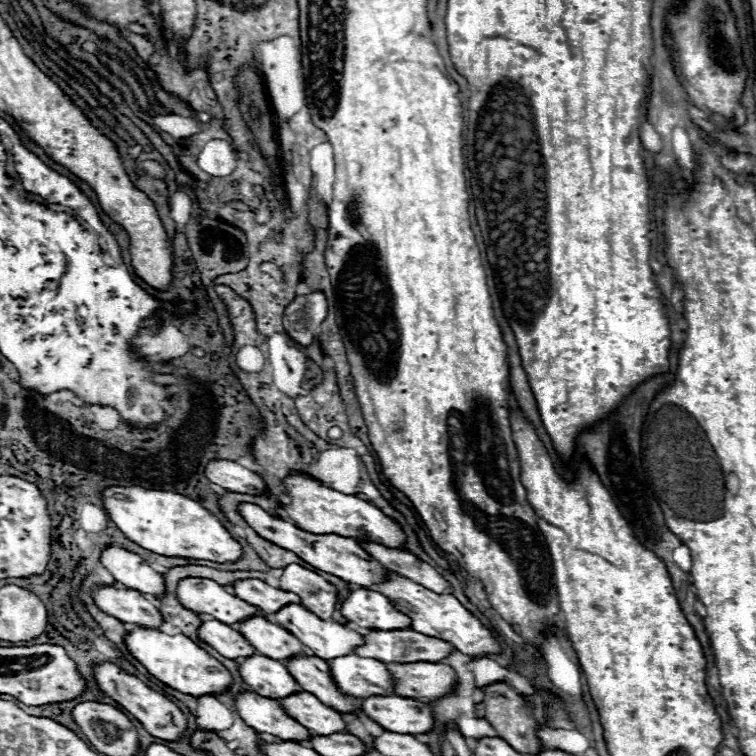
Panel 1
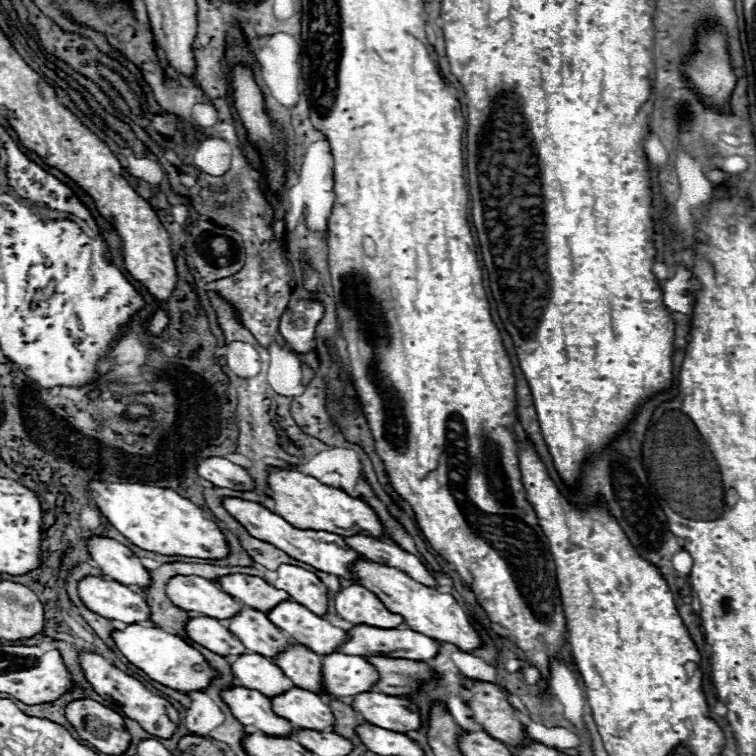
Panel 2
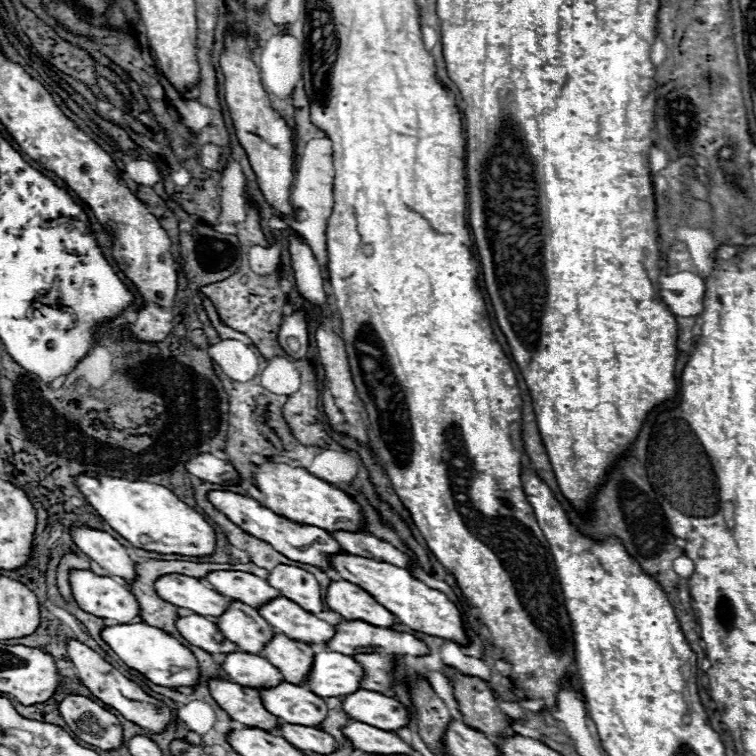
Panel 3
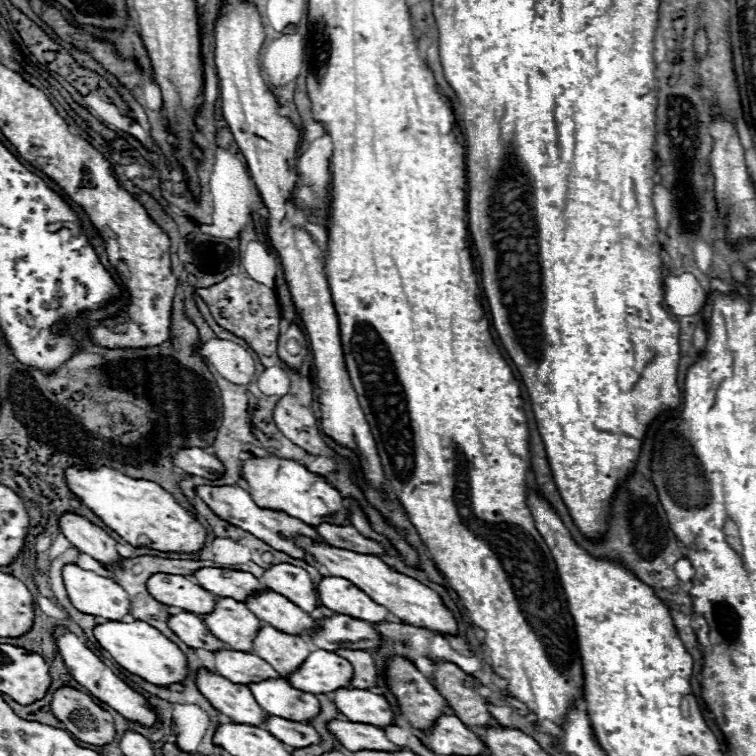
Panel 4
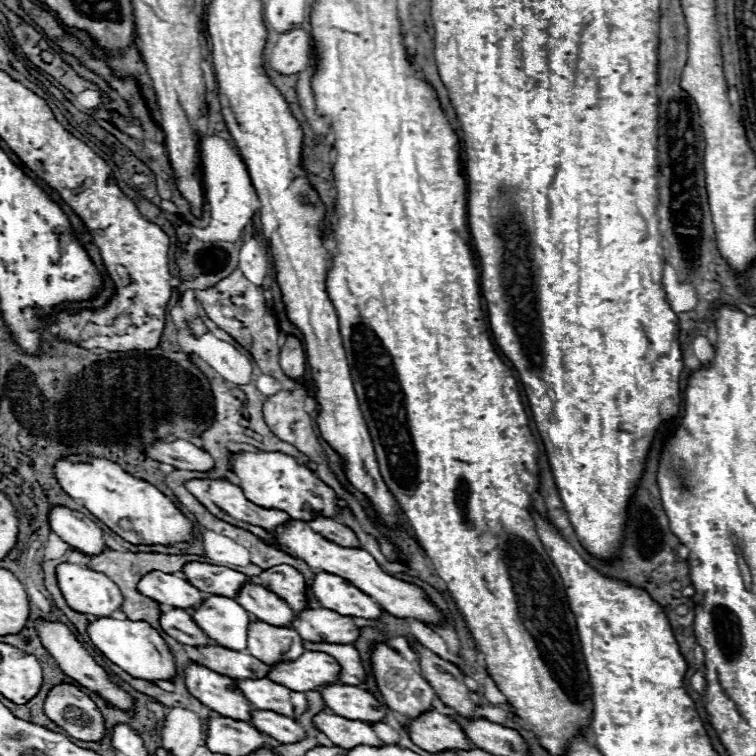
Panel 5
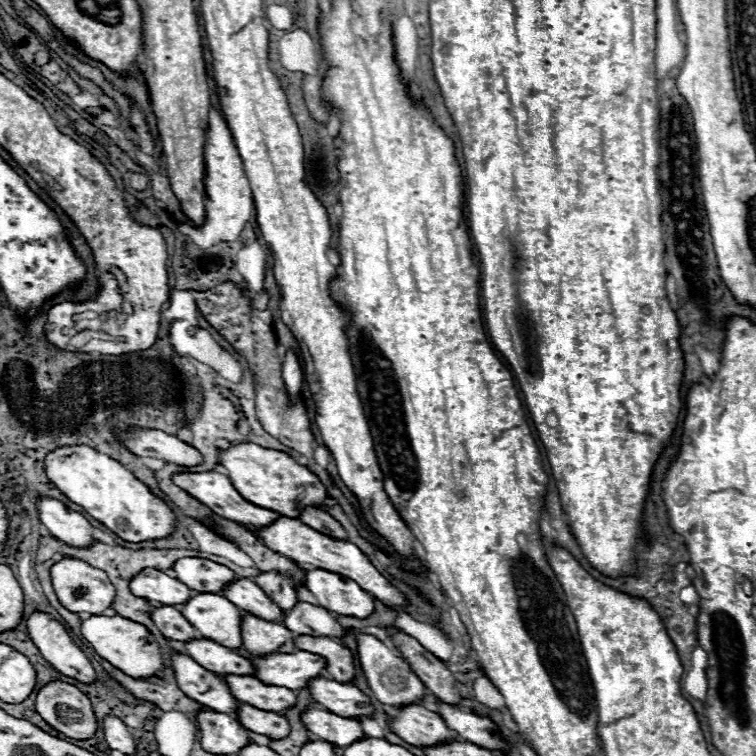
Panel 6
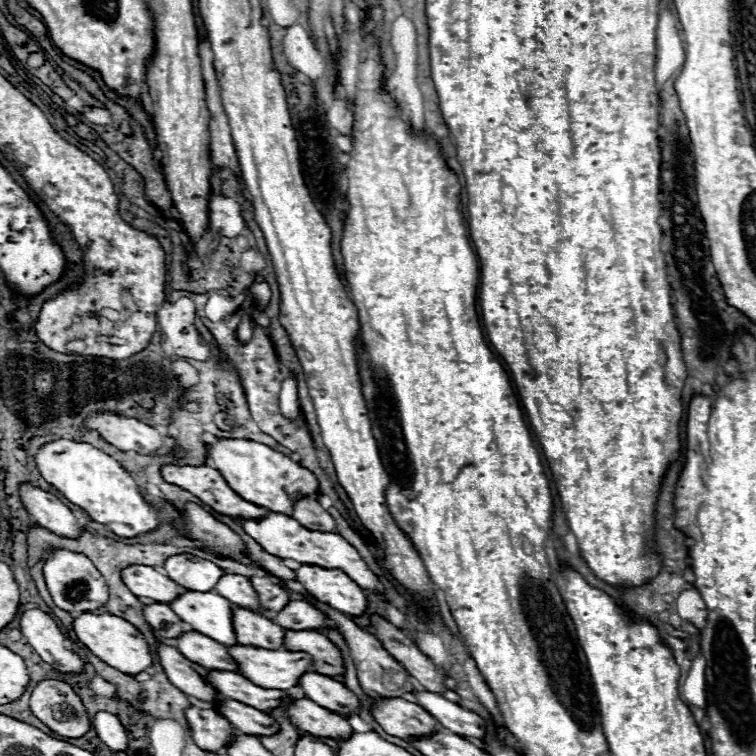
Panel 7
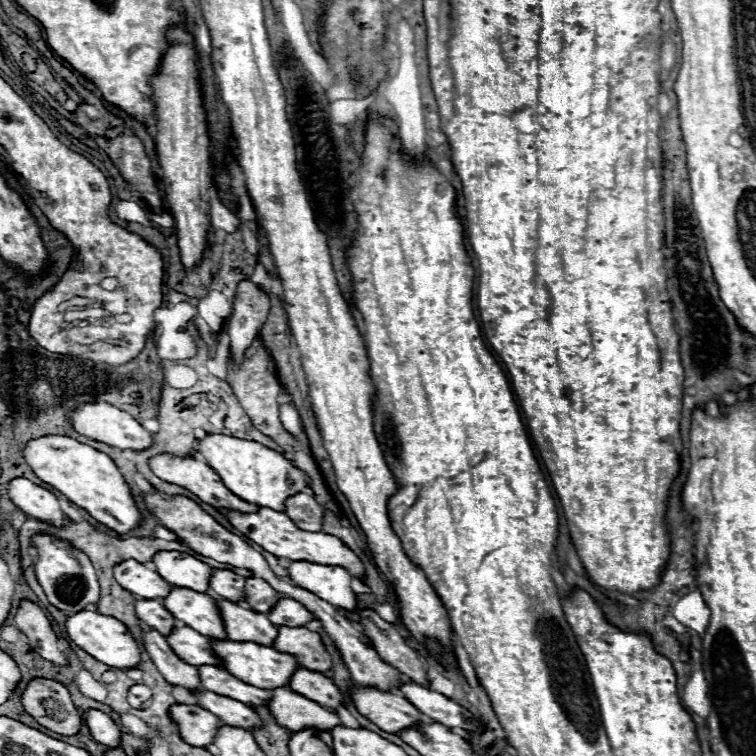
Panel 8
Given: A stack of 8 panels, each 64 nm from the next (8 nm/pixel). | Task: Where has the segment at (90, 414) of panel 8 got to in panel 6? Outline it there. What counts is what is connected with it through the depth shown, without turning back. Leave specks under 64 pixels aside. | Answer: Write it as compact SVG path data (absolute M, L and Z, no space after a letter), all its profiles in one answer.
M134 430L130 436L120 434L120 438L122 444L138 456L158 458L162 462L172 462L178 466L196 466L204 460L196 448L160 430Z

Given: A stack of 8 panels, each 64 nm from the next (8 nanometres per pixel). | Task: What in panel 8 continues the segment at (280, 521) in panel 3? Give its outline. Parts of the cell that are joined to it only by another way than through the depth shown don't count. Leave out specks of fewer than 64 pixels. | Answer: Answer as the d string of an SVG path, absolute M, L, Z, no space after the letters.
M160 454L156 458L150 460L150 468L152 472L164 480L164 482L170 482L170 484L176 484L176 486L182 486L186 490L190 490L192 494L196 494L202 502L214 506L216 510L224 510L224 508L232 508L236 512L258 512L258 506L238 498L236 494L232 494L224 482L220 480L220 476L202 460L196 460L196 458L178 458L178 456L170 456L170 454Z

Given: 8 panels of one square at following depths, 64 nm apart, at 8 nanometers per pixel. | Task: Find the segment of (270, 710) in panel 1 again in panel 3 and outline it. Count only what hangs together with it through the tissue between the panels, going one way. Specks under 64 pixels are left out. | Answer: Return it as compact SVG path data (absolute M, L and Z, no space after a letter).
M210 680L208 686L212 698L230 714L232 720L266 732L280 728L282 720L264 708L260 692L254 688L246 688L228 680Z

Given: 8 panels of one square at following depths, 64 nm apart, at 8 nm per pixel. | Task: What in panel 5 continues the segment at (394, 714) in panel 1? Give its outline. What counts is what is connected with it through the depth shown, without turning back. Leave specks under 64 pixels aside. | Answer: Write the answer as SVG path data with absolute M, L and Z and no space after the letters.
M332 684L320 688L326 706L348 720L364 720L366 724L382 722L388 708L376 700L374 694L348 684Z

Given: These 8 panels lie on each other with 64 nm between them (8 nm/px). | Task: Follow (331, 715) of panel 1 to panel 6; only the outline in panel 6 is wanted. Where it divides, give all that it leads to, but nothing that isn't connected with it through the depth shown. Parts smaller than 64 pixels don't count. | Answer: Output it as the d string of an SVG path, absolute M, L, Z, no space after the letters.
M226 676L232 694L254 708L264 708L268 712L282 712L296 706L298 696L282 686L270 686L252 676Z

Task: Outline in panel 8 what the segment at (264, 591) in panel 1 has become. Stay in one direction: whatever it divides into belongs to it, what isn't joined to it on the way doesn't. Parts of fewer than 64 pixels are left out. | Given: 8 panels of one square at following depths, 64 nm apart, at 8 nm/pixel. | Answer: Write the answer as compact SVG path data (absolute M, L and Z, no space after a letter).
M158 552L154 556L156 572L172 586L206 592L210 588L212 568L186 552Z

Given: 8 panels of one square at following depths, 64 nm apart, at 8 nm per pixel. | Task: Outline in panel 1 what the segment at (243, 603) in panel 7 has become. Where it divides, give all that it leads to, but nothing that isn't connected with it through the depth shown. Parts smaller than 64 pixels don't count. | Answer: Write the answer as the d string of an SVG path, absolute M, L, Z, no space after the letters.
M288 604L282 610L278 610L274 614L274 622L284 626L288 632L292 632L306 648L312 650L314 656L318 656L322 660L332 660L332 658L338 658L338 656L354 654L354 650L364 644L362 634L358 634L356 630L350 630L344 624L338 624L334 620L322 620L316 614L312 614L308 608L300 606L300 604Z

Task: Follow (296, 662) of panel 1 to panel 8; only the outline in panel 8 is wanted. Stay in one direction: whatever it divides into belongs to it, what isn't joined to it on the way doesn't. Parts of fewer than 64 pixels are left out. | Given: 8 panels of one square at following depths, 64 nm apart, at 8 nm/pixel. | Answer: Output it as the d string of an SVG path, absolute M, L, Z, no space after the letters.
M218 600L218 606L230 640L256 640L256 644L274 646L278 628L266 618L266 614L248 610L228 600Z

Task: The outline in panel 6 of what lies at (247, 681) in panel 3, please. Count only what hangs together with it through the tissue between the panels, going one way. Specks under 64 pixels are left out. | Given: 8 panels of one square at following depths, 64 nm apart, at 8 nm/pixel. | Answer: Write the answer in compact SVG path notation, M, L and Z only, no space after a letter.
M190 640L186 642L186 650L200 666L208 668L214 674L226 676L228 672L236 672L236 676L254 676L256 666L252 660L236 654L230 648L224 648L212 640Z

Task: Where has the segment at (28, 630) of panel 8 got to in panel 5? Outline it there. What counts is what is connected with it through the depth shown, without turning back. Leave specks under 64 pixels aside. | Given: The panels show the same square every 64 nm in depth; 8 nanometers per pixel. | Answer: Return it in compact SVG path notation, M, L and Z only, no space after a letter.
M38 622L36 628L38 628L38 634L40 634L40 640L42 640L44 648L54 656L54 660L60 664L60 668L64 670L66 676L74 678L78 684L82 684L82 686L86 686L88 690L96 692L98 696L102 696L104 700L108 700L108 702L110 702L112 706L116 706L116 708L126 710L126 712L134 710L134 698L132 698L126 690L122 690L118 684L114 684L114 682L110 680L110 676L106 674L106 670L96 664L96 660L94 660L94 658L88 654L88 650L78 642L78 638L68 630L68 626L64 626L62 622Z

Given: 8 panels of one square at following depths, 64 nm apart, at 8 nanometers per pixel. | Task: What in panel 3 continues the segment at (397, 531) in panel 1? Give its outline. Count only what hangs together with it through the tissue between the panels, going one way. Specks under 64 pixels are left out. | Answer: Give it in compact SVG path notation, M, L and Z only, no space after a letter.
M266 462L258 466L256 482L258 482L260 492L266 496L264 506L296 524L308 524L308 526L316 526L328 532L364 530L362 508L346 492L316 478L304 468L298 468L298 466L294 468L284 462Z

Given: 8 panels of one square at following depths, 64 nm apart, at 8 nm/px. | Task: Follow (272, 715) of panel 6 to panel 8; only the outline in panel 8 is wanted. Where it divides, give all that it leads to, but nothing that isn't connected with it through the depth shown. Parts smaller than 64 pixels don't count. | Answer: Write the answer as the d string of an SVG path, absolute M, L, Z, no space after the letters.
M196 692L194 696L200 700L202 708L210 710L214 716L218 716L228 726L254 730L264 724L262 718L248 704L242 704L226 696L218 696L214 692Z

